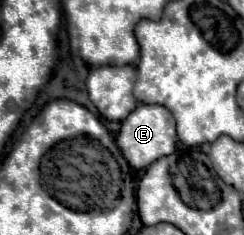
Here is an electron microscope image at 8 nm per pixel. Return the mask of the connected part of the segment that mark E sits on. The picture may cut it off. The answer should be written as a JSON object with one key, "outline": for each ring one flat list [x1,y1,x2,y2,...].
{"outline":[[138,104,126,120,122,120,120,132,116,136,116,144,120,146,124,158,130,162,134,170,148,168,154,160,168,156,176,150,176,124,170,110,158,104]]}

